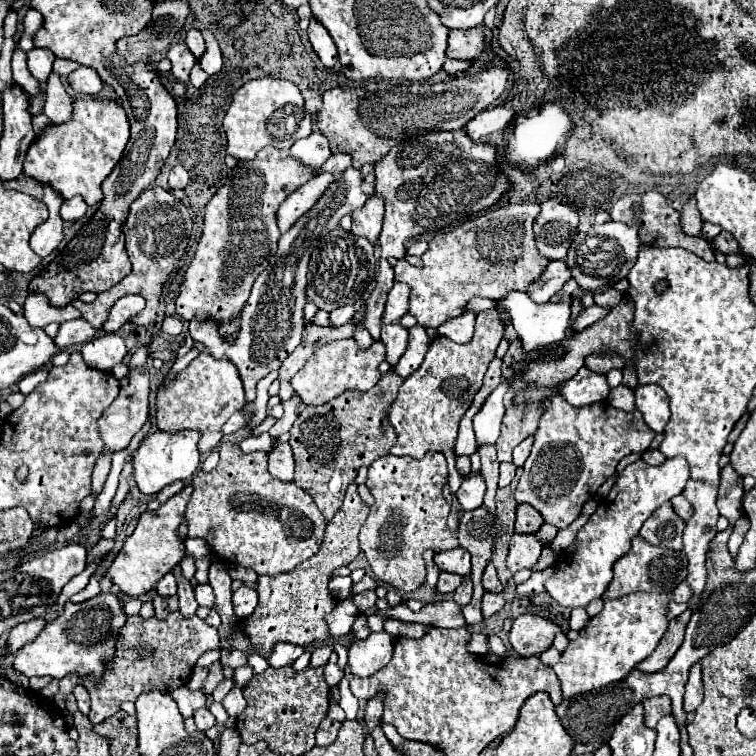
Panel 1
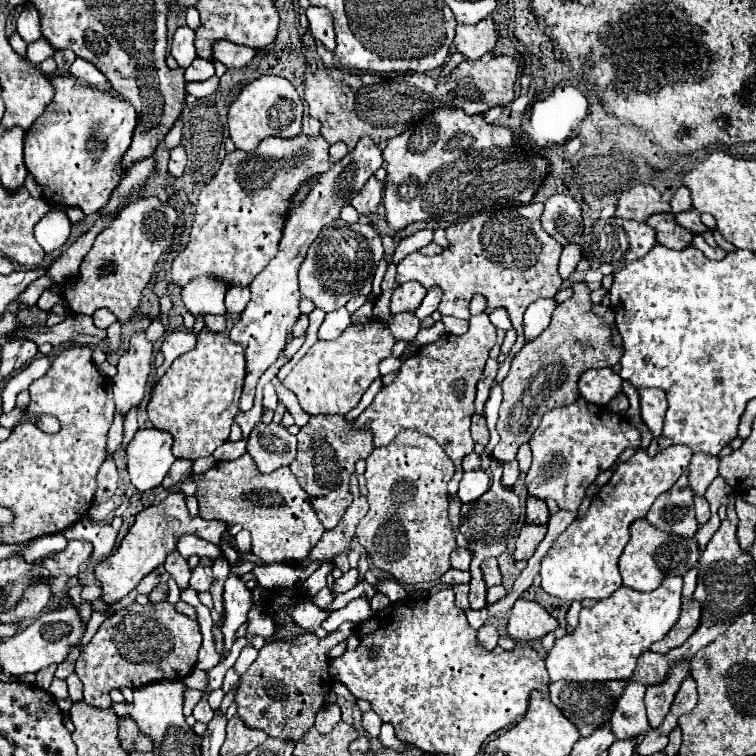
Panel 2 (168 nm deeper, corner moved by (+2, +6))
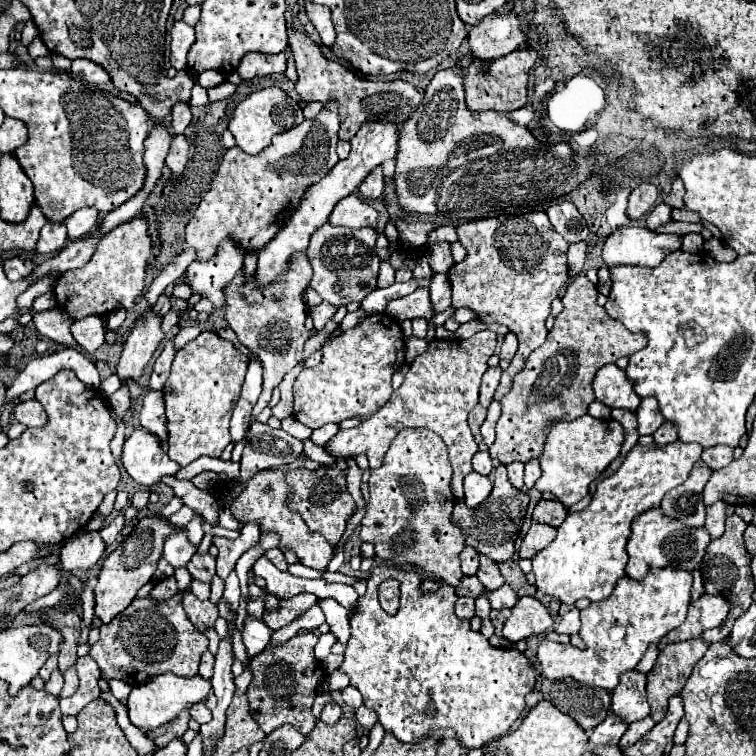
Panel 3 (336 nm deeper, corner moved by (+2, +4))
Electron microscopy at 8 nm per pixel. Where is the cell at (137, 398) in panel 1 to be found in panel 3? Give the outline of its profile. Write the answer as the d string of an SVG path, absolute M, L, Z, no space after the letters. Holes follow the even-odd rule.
M146 308L134 322L134 328L124 342L122 356L118 362L118 378L126 382L128 378L138 380L152 358L154 350L164 338L164 332L160 328L162 318L154 314L152 308Z

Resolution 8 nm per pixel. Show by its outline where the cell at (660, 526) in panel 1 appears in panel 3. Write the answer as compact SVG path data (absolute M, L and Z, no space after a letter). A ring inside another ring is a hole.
M702 460L696 462L690 478L664 496L660 504L664 514L680 520L686 526L704 526L706 506L702 502L702 488L710 476L712 470L708 470Z

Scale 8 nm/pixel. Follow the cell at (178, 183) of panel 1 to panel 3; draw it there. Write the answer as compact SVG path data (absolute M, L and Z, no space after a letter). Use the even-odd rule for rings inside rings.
M176 136L172 146L170 146L170 152L166 156L166 166L174 172L174 174L180 174L184 170L188 162L188 140L186 136Z

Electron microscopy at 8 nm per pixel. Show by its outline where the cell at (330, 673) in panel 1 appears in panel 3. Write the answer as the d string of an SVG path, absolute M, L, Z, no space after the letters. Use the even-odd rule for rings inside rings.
M380 564L372 570L370 578L368 578L368 590L364 596L358 598L358 604L356 604L356 610L352 612L350 616L350 640L346 644L346 658L340 666L342 672L346 672L350 676L350 684L356 686L360 690L360 694L364 696L364 706L376 710L378 714L378 722L384 726L384 730L392 732L400 742L410 742L410 744L416 744L420 742L422 738L428 738L428 736L434 736L434 738L440 738L440 740L446 740L446 738L456 738L460 740L466 748L480 748L482 744L494 740L494 738L500 738L504 736L510 726L520 718L520 714L524 712L526 708L526 694L534 690L534 684L536 684L536 674L528 662L528 658L518 652L518 650L512 650L512 648L494 648L480 632L472 632L470 626L468 626L468 620L460 620L456 614L454 614L454 604L458 600L456 596L456 590L454 586L440 586L436 592L424 592L420 588L422 584L422 576L414 570L402 570L402 568L394 568L394 566L388 566L388 564ZM388 578L394 578L400 582L400 610L396 616L390 616L382 610L380 602L378 602L378 586L388 580Z

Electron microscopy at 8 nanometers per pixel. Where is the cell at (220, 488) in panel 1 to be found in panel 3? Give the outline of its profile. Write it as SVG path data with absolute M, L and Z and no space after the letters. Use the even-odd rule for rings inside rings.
M262 470L262 472L254 474L248 480L244 492L234 500L234 504L232 504L232 516L238 518L244 524L246 522L254 522L254 520L260 522L262 532L268 532L268 530L278 532L282 536L282 542L280 542L282 550L288 546L288 548L292 548L298 554L298 558L300 558L300 562L304 566L320 570L320 572L326 572L326 568L328 568L328 564L330 564L330 560L334 556L334 548L322 538L322 534L310 532L308 526L306 526L306 522L302 520L302 516L296 514L296 512L292 512L286 506L288 492L290 492L290 488L288 488L288 484L284 480L284 472L282 470L278 470L278 472ZM268 486L270 486L270 492L266 492Z

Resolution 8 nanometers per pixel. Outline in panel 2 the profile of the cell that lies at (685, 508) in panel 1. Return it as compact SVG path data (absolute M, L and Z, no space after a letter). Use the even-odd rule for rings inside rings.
M696 496L696 498L694 498L694 510L696 510L696 520L698 520L698 524L704 524L704 522L710 518L710 508L708 508L706 498Z

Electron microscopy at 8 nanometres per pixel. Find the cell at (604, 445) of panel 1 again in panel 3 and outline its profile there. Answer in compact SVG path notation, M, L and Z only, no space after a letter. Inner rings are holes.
M584 414L572 422L554 424L540 458L542 476L536 482L536 488L540 492L552 492L564 506L570 508L588 494L596 476L620 454L622 442L622 426L614 420L598 420L590 414Z

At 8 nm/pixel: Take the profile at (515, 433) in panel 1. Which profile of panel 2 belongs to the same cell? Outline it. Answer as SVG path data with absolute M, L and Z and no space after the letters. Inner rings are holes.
M576 282L572 288L574 296L562 302L554 312L550 326L514 356L508 376L502 380L504 400L496 424L500 442L492 450L492 456L498 462L510 462L516 458L518 446L532 438L544 412L554 406L572 404L580 396L576 382L584 370L614 366L622 356L622 348L610 344L610 328L590 310L592 302L588 286Z

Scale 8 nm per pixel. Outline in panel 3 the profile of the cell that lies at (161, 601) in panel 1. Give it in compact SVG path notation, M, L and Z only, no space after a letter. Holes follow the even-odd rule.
M170 576L170 578L160 580L160 582L158 582L158 584L152 588L150 596L152 596L154 600L168 600L168 598L172 598L176 592L178 592L176 578L174 578L174 576Z

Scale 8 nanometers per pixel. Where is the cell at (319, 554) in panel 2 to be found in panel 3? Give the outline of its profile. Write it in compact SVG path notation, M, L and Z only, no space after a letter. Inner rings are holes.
M348 458L346 460L348 464L348 470L346 470L346 480L348 480L348 492L352 494L354 502L358 508L364 506L364 498L360 494L360 484L362 484L362 470L356 466L356 460L354 458Z

